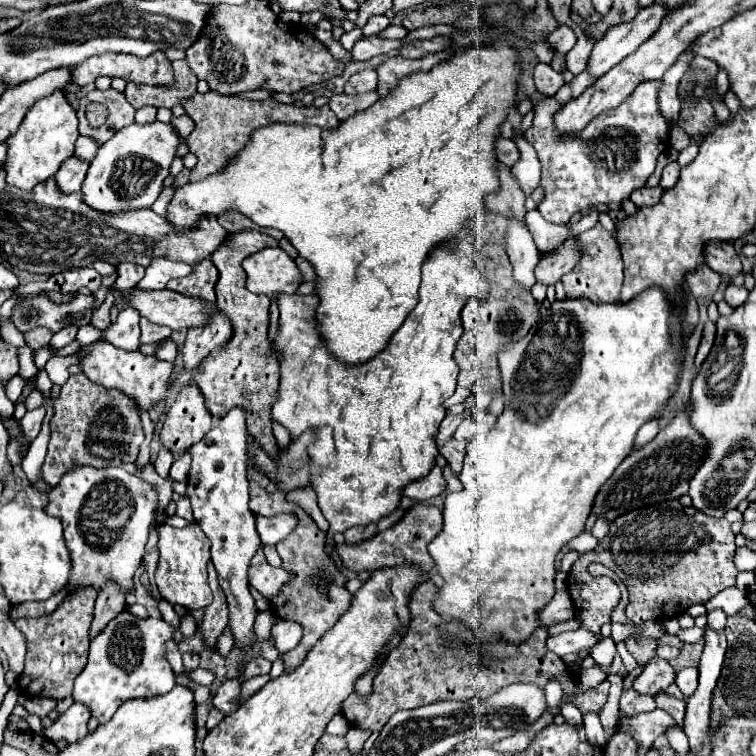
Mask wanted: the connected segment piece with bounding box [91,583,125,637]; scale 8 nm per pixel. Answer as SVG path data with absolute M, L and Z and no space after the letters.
M105 583L95 603L91 637L95 637L99 633L99 627L103 627L103 623L109 623L123 609L125 609L125 591L117 583Z

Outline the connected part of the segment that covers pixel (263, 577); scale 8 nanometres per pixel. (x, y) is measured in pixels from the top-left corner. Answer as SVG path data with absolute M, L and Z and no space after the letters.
M269 563L263 565L251 565L249 567L249 585L255 587L265 599L273 599L281 593L283 585L289 583L295 577L293 571L275 569Z

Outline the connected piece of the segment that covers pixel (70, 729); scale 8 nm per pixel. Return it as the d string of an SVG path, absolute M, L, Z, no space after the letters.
M73 703L49 729L45 729L45 737L51 739L53 743L65 741L67 745L73 745L89 733L87 731L89 717L91 715L87 707L83 707L83 703Z

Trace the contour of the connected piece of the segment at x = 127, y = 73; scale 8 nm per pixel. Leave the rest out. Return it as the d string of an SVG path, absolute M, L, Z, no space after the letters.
M155 51L149 57L137 57L127 53L103 53L85 59L71 67L71 77L79 85L95 83L97 77L121 77L133 83L167 85L173 79L171 61L163 51Z

